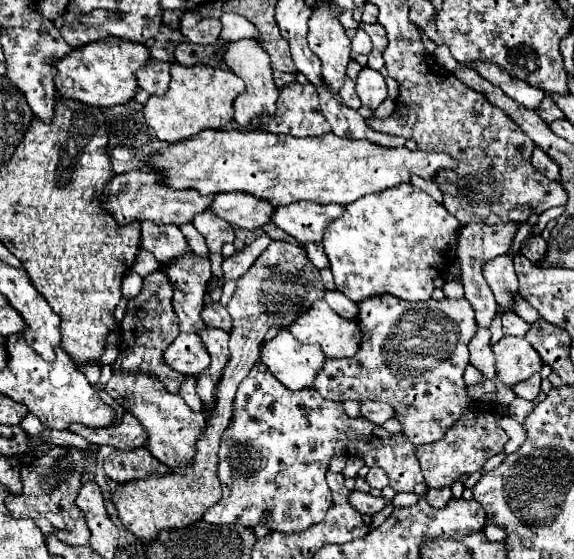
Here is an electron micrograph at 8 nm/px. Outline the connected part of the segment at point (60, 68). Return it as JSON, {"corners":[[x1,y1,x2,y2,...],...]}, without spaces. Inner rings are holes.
{"corners":[[112,37,98,39,96,43,86,43,84,47,70,51,70,55,54,63,56,67,54,87,58,97,74,99,84,105,92,105,92,107,122,105,128,99,132,99,134,93,138,91,136,71,144,67,148,59,150,59,150,53,140,43,112,39]]}

